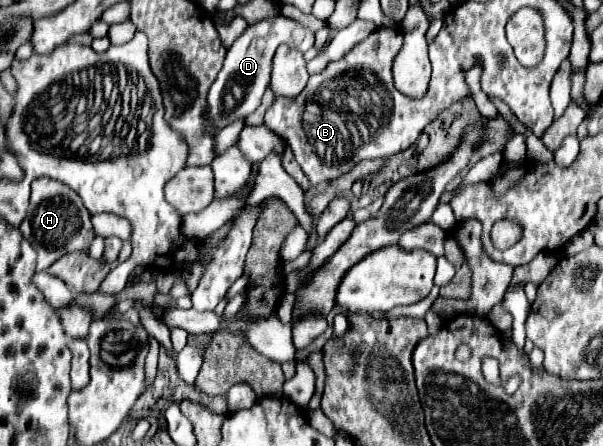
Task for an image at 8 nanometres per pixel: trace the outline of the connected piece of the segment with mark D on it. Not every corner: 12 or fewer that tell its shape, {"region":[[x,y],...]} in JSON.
{"region":[[285,16],[251,24],[209,90],[221,130],[257,110],[281,44],[311,30]]}

